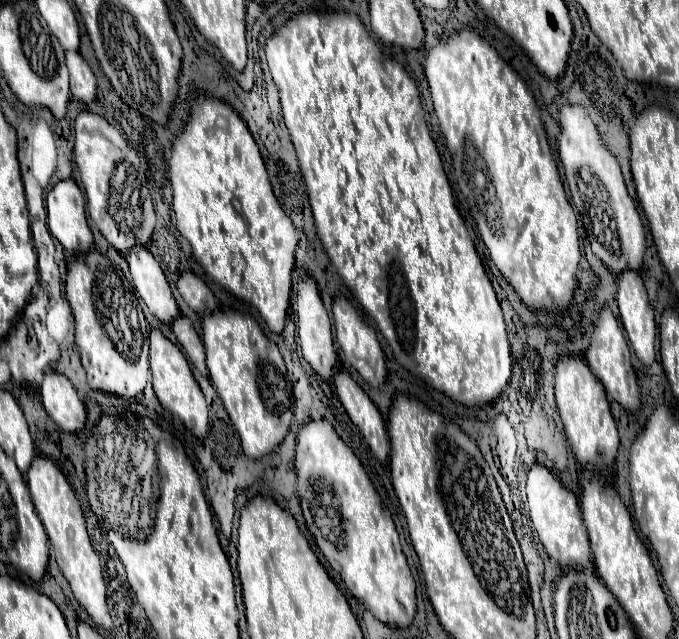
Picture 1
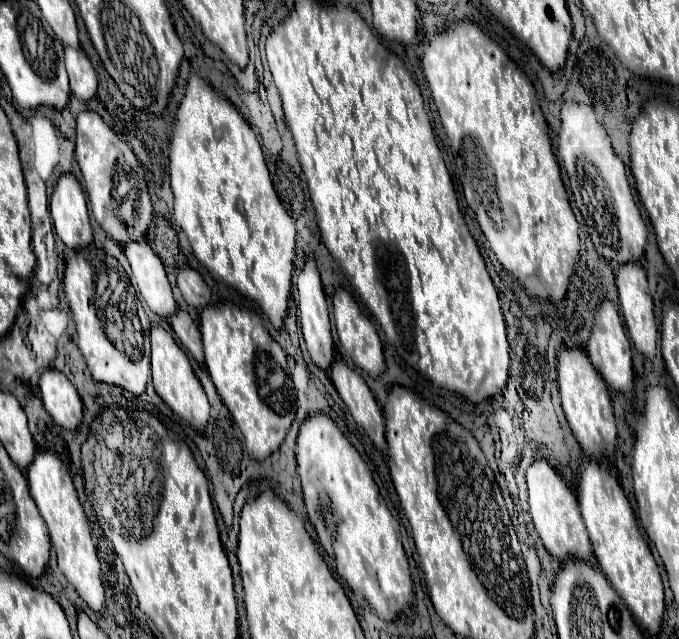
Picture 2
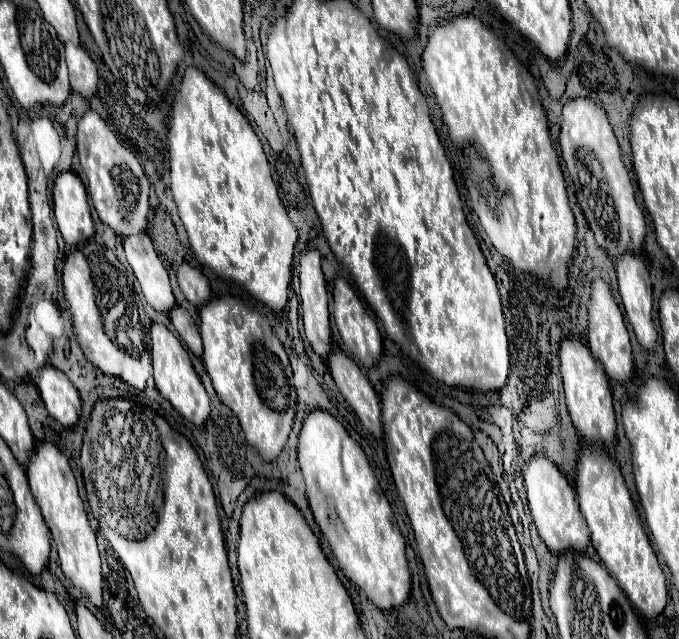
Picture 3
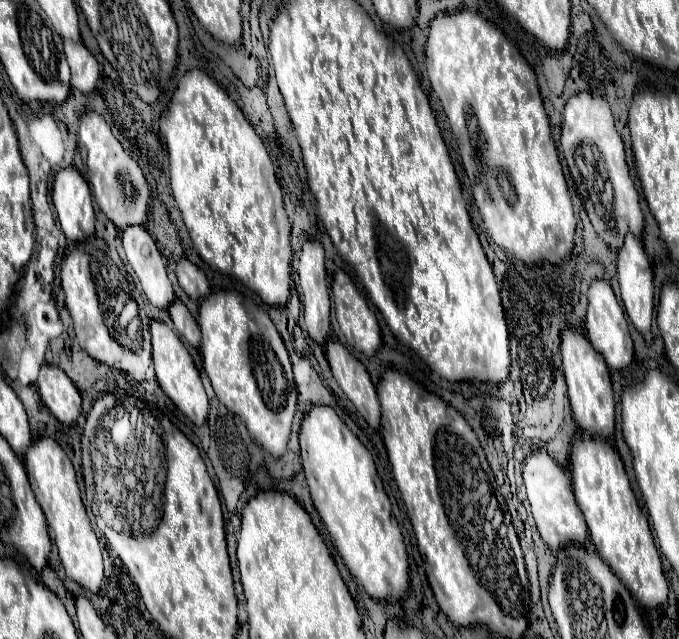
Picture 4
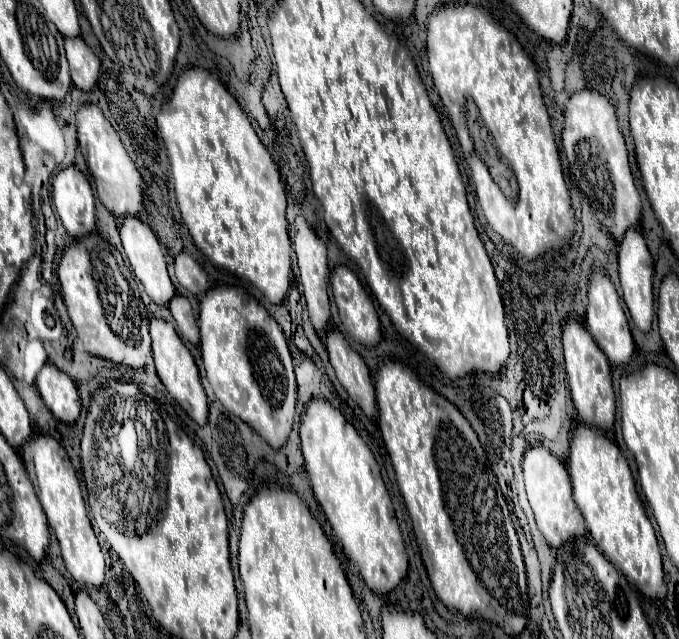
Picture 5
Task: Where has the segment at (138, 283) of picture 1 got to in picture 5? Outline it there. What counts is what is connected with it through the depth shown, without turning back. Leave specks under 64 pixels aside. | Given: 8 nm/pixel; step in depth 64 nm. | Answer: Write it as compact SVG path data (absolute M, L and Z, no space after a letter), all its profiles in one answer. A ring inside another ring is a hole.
M124 218L122 226L120 226L120 238L122 238L122 246L124 252L130 260L130 266L136 274L136 278L142 282L146 294L156 302L156 304L168 304L168 300L176 294L174 286L170 282L168 270L166 270L166 262L164 262L164 252L162 246L158 242L158 238L154 236L154 232L150 230L148 224L144 224L140 218Z

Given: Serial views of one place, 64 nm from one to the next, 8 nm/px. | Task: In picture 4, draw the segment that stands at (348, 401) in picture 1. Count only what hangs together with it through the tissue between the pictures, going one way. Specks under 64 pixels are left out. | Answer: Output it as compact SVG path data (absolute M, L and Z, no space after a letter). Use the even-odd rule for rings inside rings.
M336 340L326 344L326 358L332 368L332 374L346 394L346 398L356 406L362 418L372 430L380 428L380 402L376 390L370 382L366 368Z

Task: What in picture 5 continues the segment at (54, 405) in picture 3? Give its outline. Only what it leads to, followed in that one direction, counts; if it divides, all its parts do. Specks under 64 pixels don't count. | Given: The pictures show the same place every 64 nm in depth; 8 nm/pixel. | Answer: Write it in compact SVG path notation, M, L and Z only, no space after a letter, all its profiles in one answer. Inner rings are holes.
M44 364L44 368L36 376L36 388L50 408L50 412L66 422L72 424L80 414L80 394L76 384L70 380L68 374L58 370L54 364Z

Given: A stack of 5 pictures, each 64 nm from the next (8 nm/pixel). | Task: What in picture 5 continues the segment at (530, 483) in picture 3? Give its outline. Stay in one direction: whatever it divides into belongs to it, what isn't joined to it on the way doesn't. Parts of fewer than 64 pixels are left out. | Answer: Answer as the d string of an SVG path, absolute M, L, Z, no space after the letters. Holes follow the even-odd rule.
M536 444L524 454L522 470L524 470L526 494L528 494L530 506L534 510L536 526L540 528L540 532L546 538L546 542L550 544L550 548L558 548L569 538L584 536L586 524L582 520L582 514L578 512L578 506L574 504L572 482L570 482L566 466L548 448L544 448L542 444Z

